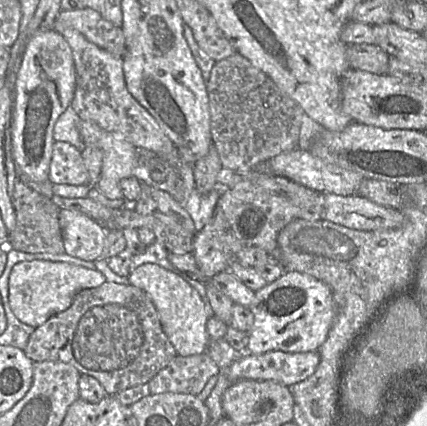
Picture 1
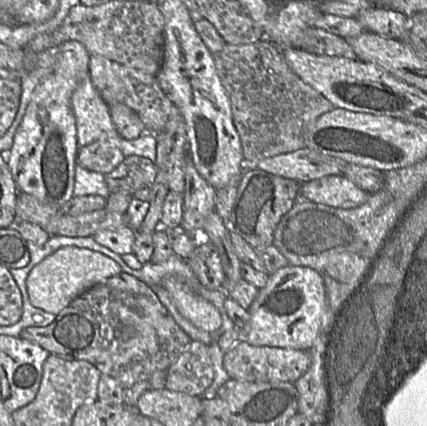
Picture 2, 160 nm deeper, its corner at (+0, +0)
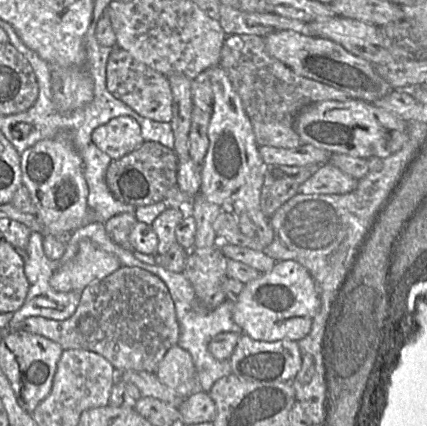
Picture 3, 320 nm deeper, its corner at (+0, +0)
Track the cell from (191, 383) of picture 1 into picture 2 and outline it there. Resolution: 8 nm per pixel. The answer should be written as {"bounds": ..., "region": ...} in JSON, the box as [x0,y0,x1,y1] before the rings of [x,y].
{"bounds":[166,341,214,397],"region":[[[190,341],[166,373],[166,389],[201,397],[214,378],[209,346]]]}

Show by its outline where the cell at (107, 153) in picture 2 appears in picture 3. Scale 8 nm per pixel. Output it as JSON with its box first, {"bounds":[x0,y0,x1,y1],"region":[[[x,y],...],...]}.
{"bounds":[91,116,144,160],"region":[[[129,116],[114,118],[97,128],[91,139],[112,160],[121,159],[144,142],[140,124]]]}

